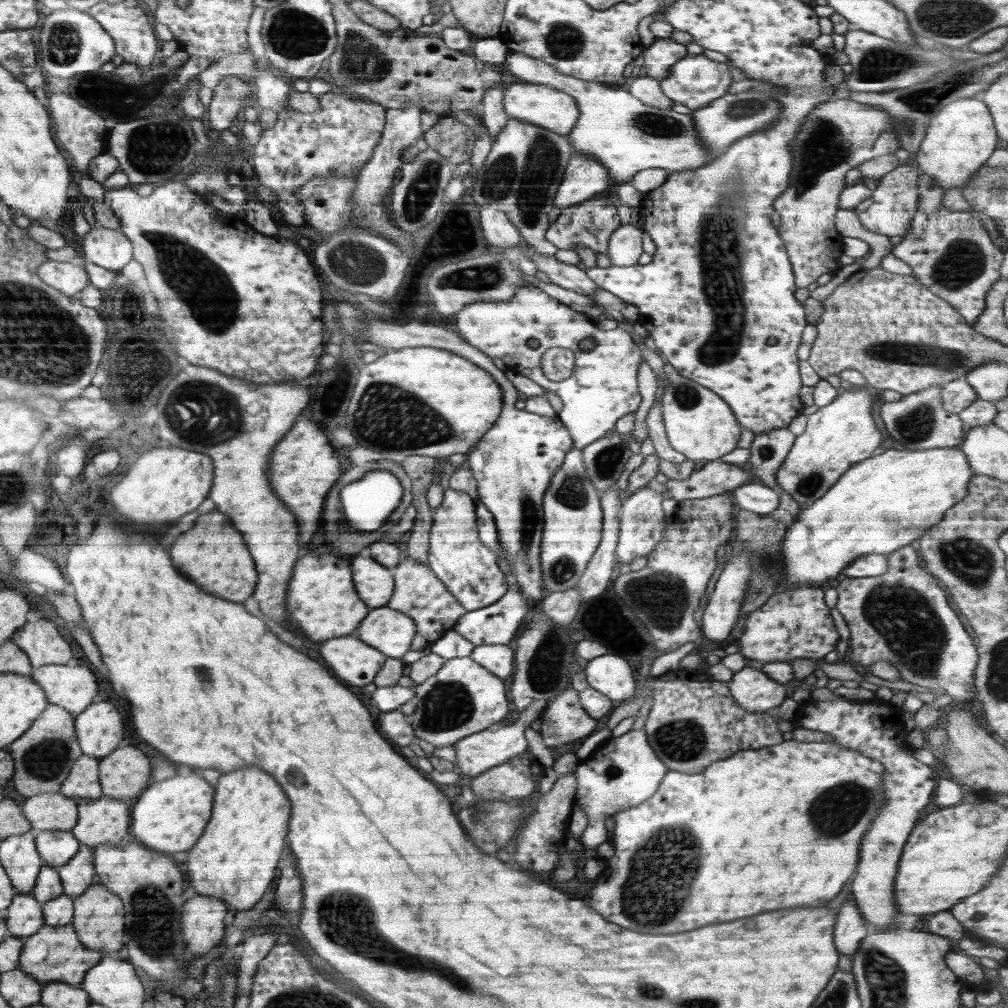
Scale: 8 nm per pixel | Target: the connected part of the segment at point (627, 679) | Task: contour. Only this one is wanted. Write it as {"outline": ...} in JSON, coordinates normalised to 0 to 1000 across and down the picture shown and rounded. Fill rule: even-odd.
{"outline":[[[609,649],[585,655],[580,668],[583,681],[607,696],[621,696],[633,688],[635,679],[627,673],[625,659]]]}

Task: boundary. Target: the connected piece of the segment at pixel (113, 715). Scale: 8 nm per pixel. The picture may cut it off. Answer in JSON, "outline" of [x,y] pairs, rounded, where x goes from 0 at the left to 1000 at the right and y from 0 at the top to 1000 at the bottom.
{"outline":[[[99,693],[74,712],[76,734],[79,736],[81,747],[95,749],[100,753],[113,746],[113,742],[121,734],[121,708],[109,696]]]}

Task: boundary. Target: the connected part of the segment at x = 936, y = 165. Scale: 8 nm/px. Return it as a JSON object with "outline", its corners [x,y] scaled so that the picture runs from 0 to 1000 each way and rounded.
{"outline":[[[971,95],[948,98],[935,105],[935,108],[922,120],[919,134],[909,153],[911,169],[921,173],[937,188],[956,187],[986,152],[991,140],[989,131],[980,110],[980,104]]]}

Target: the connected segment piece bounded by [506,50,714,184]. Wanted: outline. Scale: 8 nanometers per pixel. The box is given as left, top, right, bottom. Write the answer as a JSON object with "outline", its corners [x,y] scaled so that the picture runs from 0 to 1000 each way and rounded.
{"outline":[[[504,50],[504,69],[524,82],[544,84],[569,96],[575,115],[563,133],[569,143],[569,153],[582,153],[603,167],[604,178],[609,182],[625,182],[629,173],[643,167],[663,171],[692,168],[706,158],[699,147],[686,113],[676,113],[667,108],[655,109],[642,104],[622,90],[622,86],[601,87],[599,82],[581,80],[556,73],[539,60],[520,53]]]}

